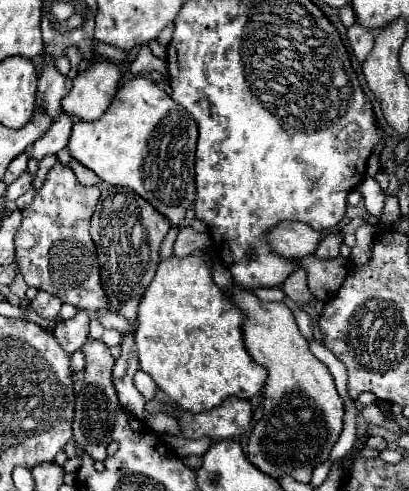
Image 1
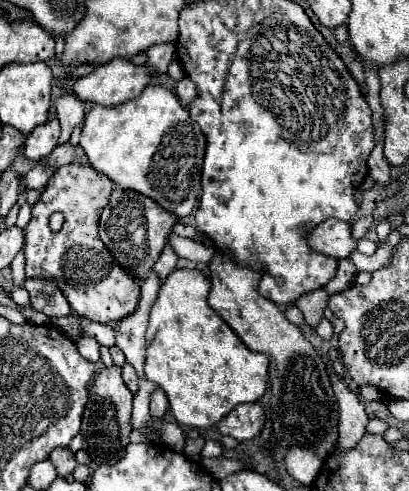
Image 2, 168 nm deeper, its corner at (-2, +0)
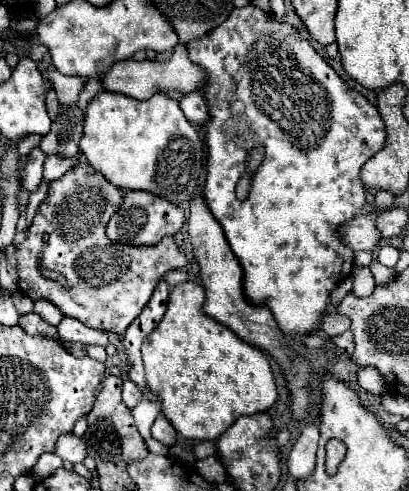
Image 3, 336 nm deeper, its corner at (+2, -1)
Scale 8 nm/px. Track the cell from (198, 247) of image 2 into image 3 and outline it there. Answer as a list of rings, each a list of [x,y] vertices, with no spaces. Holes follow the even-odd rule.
[[[86,162],[76,164],[60,180],[50,182],[48,194],[28,228],[28,238],[16,250],[20,290],[32,300],[50,300],[64,316],[76,318],[90,328],[124,334],[148,304],[158,280],[168,270],[184,268],[188,258],[178,250],[172,236],[150,248],[130,248],[106,240],[106,220],[110,220],[120,200],[120,188]],[[42,268],[56,272],[60,280],[46,278]]]

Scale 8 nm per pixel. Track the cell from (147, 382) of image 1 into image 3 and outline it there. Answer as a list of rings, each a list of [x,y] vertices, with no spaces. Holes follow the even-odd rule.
[[[160,412],[152,424],[152,438],[156,438],[158,442],[162,442],[164,446],[170,446],[176,442],[176,432],[174,426],[166,420],[166,416]]]

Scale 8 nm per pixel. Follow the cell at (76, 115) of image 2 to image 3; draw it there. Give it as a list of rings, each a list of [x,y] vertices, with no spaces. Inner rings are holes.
[[[52,68],[48,72],[48,80],[56,90],[58,104],[64,104],[64,106],[76,106],[78,104],[78,96],[80,96],[80,92],[84,88],[84,78],[64,76],[56,68]]]

